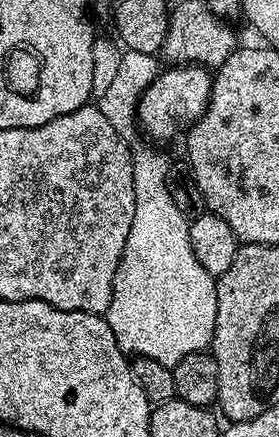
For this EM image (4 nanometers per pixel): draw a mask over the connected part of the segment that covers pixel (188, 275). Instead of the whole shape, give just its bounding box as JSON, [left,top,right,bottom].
[103,145,217,368]

